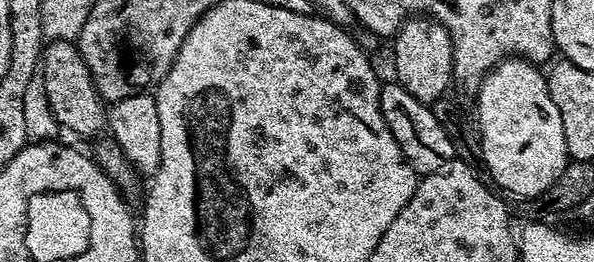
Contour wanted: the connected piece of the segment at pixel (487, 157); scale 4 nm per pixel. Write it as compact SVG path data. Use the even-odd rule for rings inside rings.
M521 58L502 60L482 79L476 99L478 132L482 135L480 160L481 163L486 163L486 168L490 171L489 179L503 193L511 192L514 198L543 196L552 186L552 182L556 182L556 178L564 174L567 164L571 163L568 142L564 138L564 121L560 119L560 110L556 110L556 102L552 102L543 69Z

